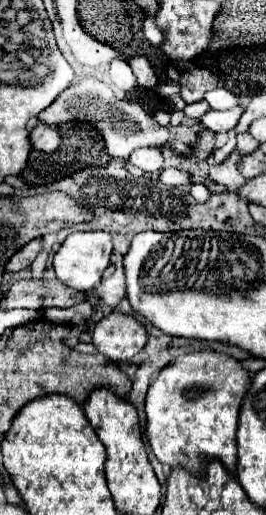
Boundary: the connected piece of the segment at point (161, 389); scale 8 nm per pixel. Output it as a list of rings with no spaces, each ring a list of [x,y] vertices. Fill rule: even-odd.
[[[192,352],[172,360],[158,378],[150,384],[146,394],[146,436],[156,458],[170,468],[186,468],[194,476],[202,476],[210,460],[220,460],[222,466],[236,472],[236,428],[242,398],[250,386],[250,374],[242,370],[240,362],[216,352]]]

